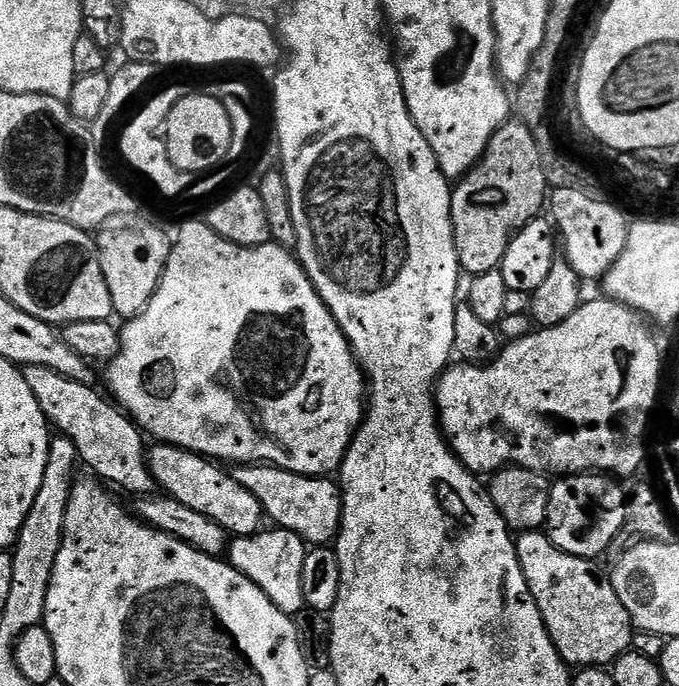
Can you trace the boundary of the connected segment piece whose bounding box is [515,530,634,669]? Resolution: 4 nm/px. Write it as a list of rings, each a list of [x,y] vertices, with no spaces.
[[[540,530],[519,533],[515,542],[526,586],[530,586],[530,594],[542,614],[542,622],[565,664],[577,669],[603,668],[613,664],[623,652],[631,649],[634,631],[632,619],[626,606],[622,606],[611,579],[605,573],[604,576],[600,573],[600,568],[596,565],[599,563],[558,550],[558,546],[554,546],[549,536]]]

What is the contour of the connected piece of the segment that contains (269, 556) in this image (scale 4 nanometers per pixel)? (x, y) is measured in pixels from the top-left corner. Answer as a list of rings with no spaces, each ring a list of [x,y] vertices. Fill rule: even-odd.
[[[275,526],[269,529],[269,532],[261,530],[255,536],[235,537],[227,549],[226,560],[243,576],[250,578],[250,582],[254,582],[254,586],[258,586],[278,610],[294,618],[306,606],[302,594],[302,566],[306,566],[310,548],[302,537],[290,530]]]

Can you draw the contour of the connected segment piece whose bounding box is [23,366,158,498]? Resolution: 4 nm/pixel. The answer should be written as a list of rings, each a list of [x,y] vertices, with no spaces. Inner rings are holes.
[[[30,366],[24,368],[23,373],[26,386],[30,386],[34,398],[38,398],[38,406],[42,406],[42,414],[49,425],[74,442],[79,463],[83,467],[85,464],[93,477],[113,489],[130,492],[135,498],[151,496],[157,491],[144,448],[145,433],[133,424],[127,412],[106,398],[103,391],[95,392],[97,389],[93,385],[74,382],[46,366]]]

